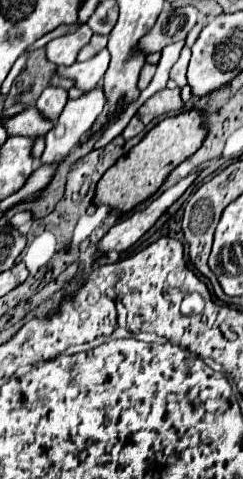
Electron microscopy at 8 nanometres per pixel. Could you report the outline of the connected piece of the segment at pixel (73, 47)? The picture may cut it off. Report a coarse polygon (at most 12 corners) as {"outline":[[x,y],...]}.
{"outline":[[91,29],[49,41],[45,57],[57,67],[75,63],[77,53],[89,43]]}

